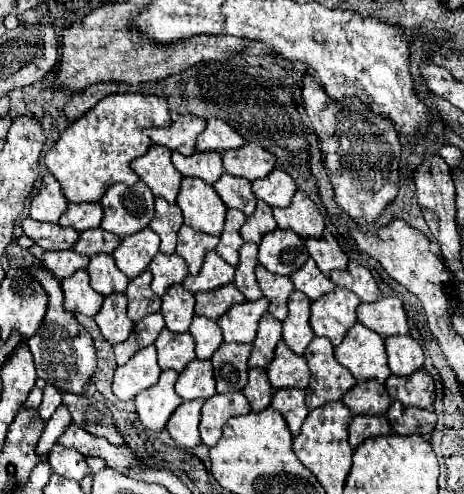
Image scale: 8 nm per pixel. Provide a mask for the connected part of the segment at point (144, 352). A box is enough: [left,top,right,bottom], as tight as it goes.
[112,346,162,400]

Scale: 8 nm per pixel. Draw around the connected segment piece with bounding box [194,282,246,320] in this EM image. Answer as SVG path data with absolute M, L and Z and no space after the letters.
M234 282L224 284L212 292L200 292L194 298L196 298L194 312L198 316L206 316L210 320L218 320L230 306L246 300L244 294L234 286Z

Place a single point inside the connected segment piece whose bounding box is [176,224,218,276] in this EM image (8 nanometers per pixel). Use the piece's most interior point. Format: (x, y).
(192, 245)

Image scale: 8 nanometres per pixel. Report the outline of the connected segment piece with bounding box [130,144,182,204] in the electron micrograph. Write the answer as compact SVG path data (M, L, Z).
M152 144L148 152L136 160L132 160L132 170L138 174L142 182L152 190L154 196L168 200L168 204L176 204L176 196L180 190L182 174L170 162L170 148Z

